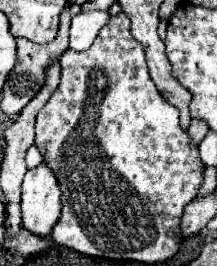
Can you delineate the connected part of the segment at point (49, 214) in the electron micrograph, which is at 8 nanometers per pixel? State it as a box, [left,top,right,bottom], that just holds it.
[22,164,60,236]

